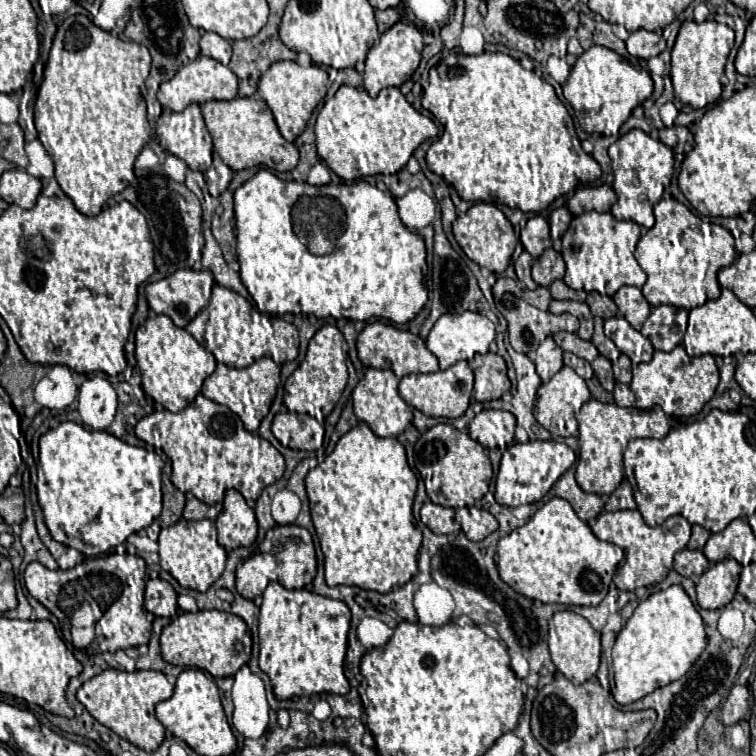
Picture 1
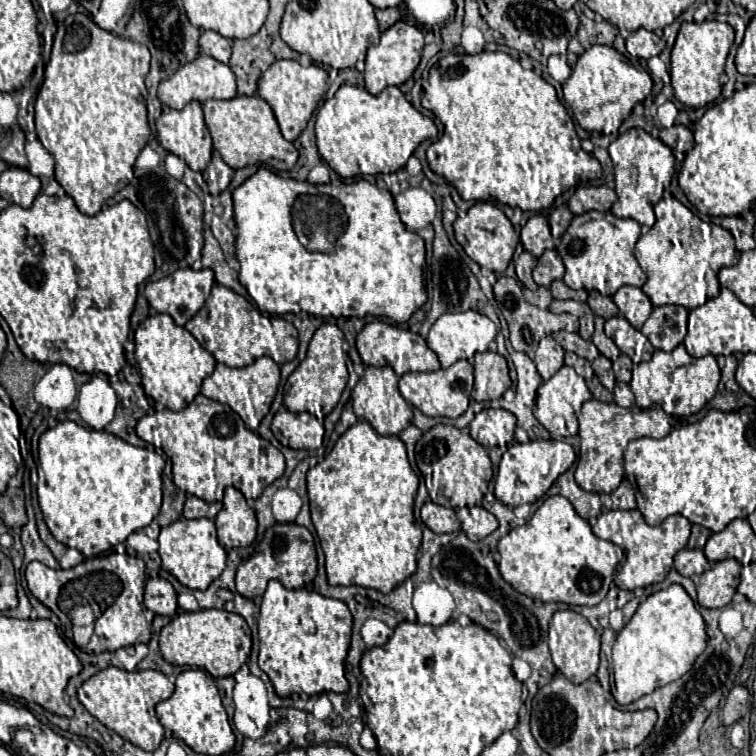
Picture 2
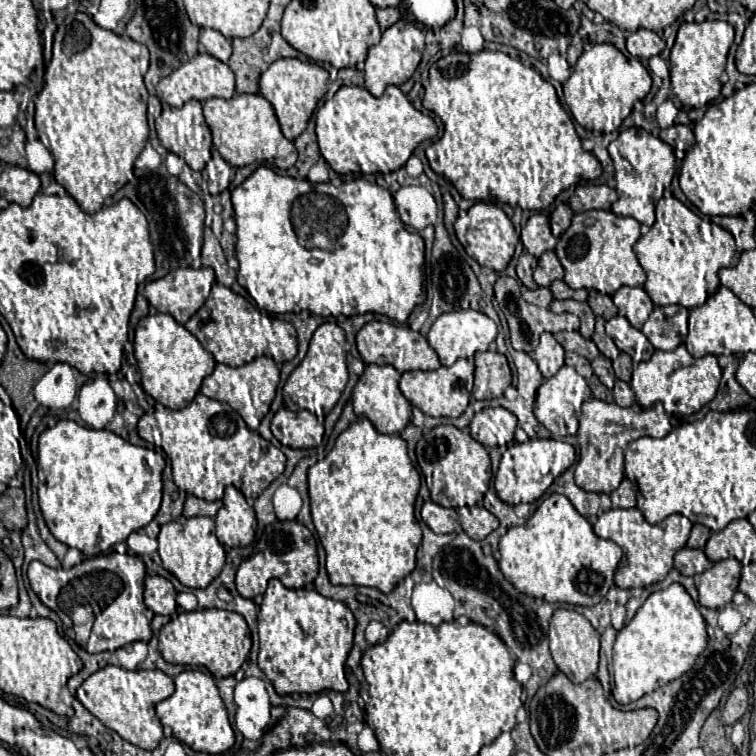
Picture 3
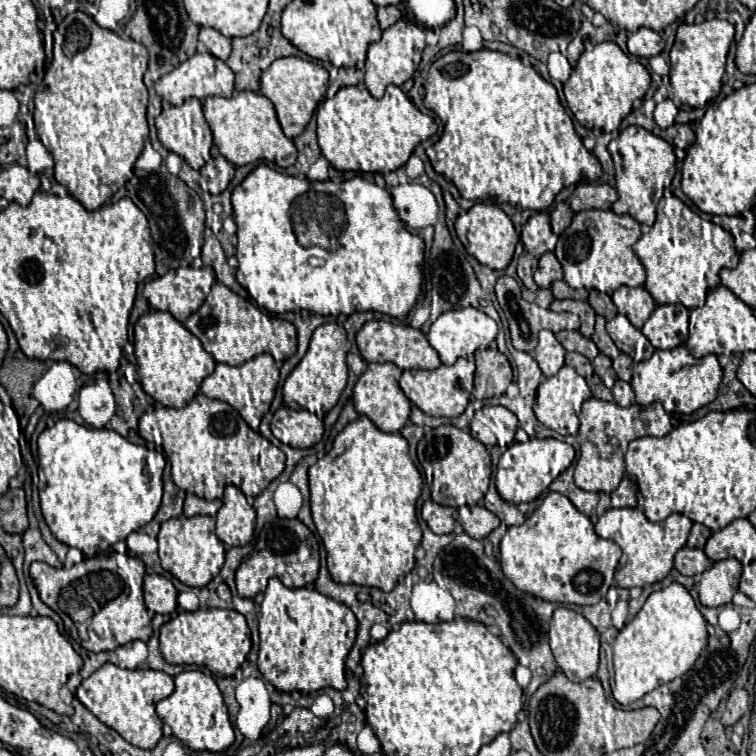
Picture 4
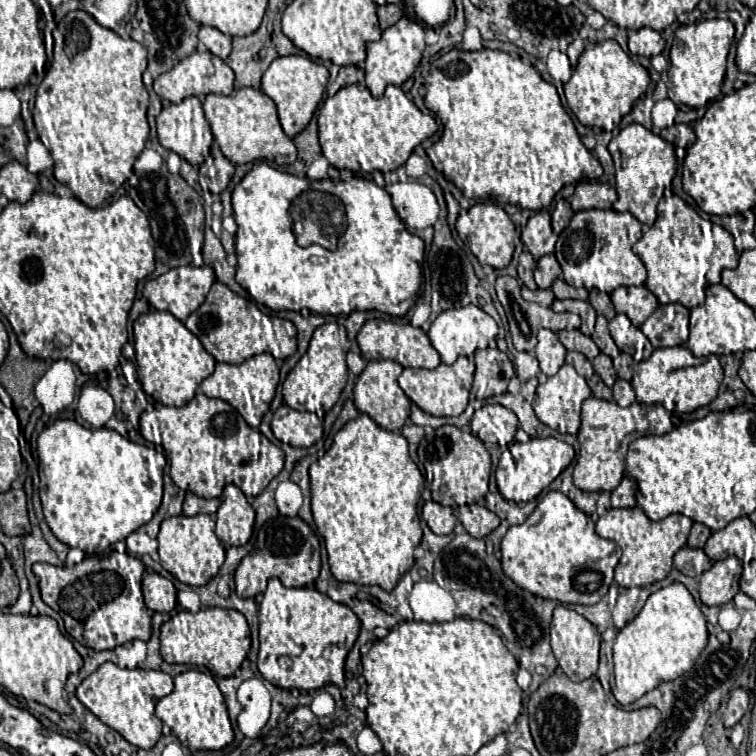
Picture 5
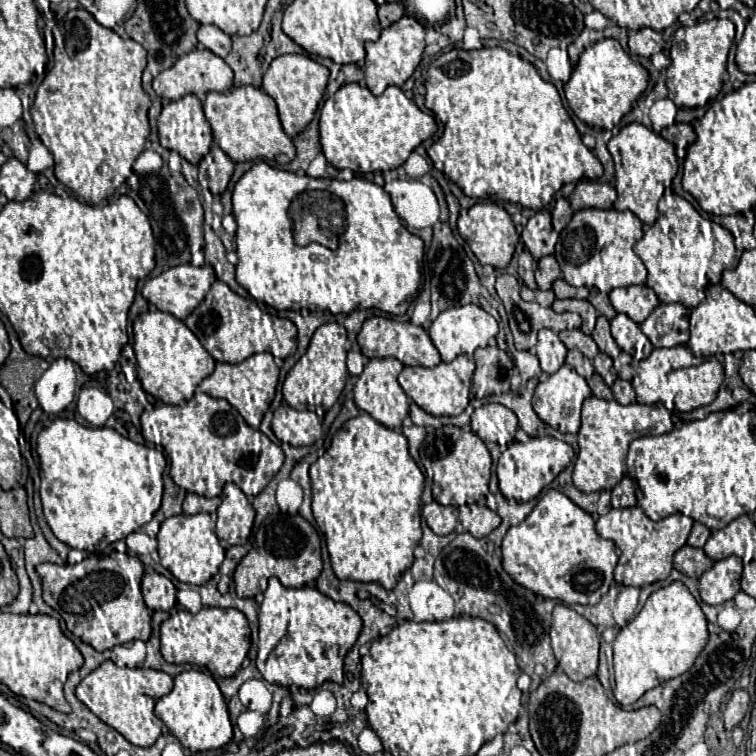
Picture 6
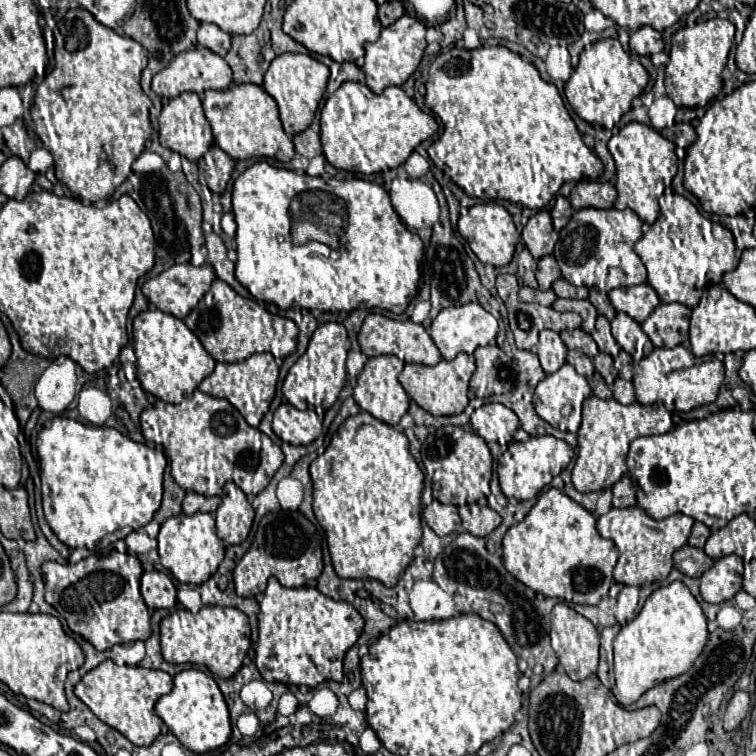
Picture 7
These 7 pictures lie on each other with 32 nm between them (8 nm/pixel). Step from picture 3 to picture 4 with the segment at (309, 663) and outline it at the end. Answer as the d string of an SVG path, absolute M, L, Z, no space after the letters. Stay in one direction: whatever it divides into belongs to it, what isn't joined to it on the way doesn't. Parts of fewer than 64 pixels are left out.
M270 578L268 588L264 592L264 600L260 604L260 654L258 654L258 670L262 676L282 692L318 692L326 686L336 690L346 690L344 678L344 662L356 640L358 620L346 604L340 604L318 590L310 588L286 588L278 578Z

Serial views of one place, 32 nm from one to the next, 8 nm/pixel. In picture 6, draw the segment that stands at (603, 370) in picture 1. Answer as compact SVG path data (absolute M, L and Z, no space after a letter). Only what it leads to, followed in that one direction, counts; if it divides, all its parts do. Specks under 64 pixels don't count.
M600 352L600 354L592 360L592 364L594 364L596 372L604 378L604 382L606 382L608 386L612 386L614 380L618 378L618 376L616 376L616 370L614 370L614 366L612 366L612 358L610 358L608 354L602 354L602 352Z

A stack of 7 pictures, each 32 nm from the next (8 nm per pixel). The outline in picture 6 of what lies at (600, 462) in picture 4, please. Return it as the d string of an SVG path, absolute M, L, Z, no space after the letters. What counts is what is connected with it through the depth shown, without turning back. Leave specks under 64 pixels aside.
M590 396L582 406L582 426L578 430L578 458L574 464L574 486L580 492L600 492L612 490L626 474L626 452L628 444L640 436L666 434L670 432L672 418L662 404L628 404L622 406L616 400L600 400Z

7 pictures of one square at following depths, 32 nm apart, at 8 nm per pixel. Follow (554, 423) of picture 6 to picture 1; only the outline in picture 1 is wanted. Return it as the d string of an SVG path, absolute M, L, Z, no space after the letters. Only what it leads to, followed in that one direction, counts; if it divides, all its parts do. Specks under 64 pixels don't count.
M564 366L556 376L552 376L548 382L544 382L538 388L538 400L536 400L534 416L554 438L576 436L578 434L576 410L581 409L584 402L588 402L590 398L592 396L590 396L586 382L570 366Z

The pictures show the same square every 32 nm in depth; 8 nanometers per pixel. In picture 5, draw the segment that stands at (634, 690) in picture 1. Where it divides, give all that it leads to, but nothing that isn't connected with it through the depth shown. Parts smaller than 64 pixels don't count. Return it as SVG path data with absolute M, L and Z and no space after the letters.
M674 582L650 594L640 614L617 632L612 646L613 654L600 654L596 677L598 680L608 679L614 698L622 706L628 706L646 692L654 690L658 684L670 682L688 672L698 654L706 648L706 642L708 630L702 610L688 588Z

